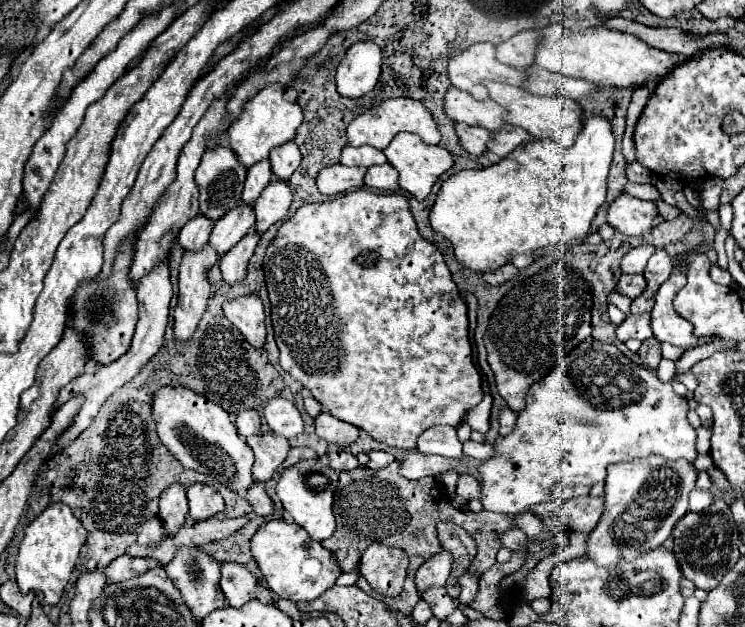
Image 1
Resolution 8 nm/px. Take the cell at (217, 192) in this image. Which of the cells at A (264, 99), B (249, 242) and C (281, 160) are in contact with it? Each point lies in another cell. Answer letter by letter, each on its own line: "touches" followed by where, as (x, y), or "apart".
A: touches (236, 155)
B: apart
C: apart

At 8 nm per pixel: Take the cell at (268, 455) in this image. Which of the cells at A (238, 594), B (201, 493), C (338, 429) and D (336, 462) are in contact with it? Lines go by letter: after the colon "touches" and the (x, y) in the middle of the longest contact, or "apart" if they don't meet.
A: apart
B: apart
C: apart
D: apart

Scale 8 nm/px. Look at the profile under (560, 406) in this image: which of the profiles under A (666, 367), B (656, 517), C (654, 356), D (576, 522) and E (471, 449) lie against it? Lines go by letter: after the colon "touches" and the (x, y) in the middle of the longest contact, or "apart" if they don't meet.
A: touches (661, 379)
B: touches (646, 456)
C: touches (648, 367)
D: touches (559, 500)
E: touches (488, 456)

